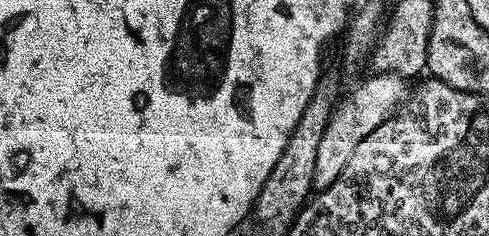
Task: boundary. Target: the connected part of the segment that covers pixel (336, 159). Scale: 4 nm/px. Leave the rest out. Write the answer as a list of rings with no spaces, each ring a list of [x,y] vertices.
[[[377,73],[372,77],[374,79],[367,80],[362,87],[355,88],[353,96],[346,103],[341,101],[336,104],[327,129],[323,129],[323,141],[319,141],[317,172],[313,178],[314,188],[324,189],[332,185],[339,173],[347,169],[347,161],[351,161],[355,149],[359,149],[359,145],[366,139],[374,138],[382,130],[380,127],[396,113],[397,106],[404,101],[404,78],[388,73]]]

